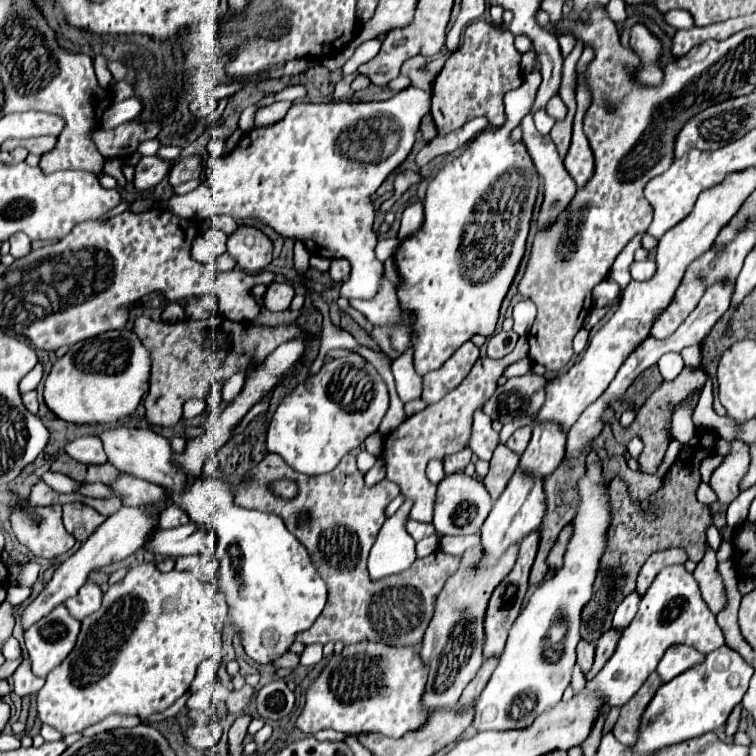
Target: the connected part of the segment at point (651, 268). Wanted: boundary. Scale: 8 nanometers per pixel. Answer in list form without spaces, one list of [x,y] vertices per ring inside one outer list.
[[[643,260],[643,262],[633,262],[629,268],[629,274],[633,280],[649,280],[655,274],[655,262],[653,260]]]

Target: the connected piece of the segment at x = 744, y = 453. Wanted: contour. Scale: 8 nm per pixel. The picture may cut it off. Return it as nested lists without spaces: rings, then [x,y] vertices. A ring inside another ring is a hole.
[[[743,442],[731,444],[731,454],[713,472],[711,488],[719,496],[721,504],[729,504],[739,496],[739,480],[749,468],[749,446]]]

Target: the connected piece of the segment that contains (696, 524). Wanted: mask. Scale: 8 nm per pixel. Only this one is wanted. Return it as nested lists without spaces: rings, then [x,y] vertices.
[[[697,428],[695,436],[687,444],[681,446],[677,460],[667,470],[661,490],[651,494],[647,500],[637,502],[637,510],[633,510],[633,500],[629,498],[627,484],[619,476],[615,476],[611,480],[609,496],[611,496],[613,522],[609,528],[607,550],[601,558],[593,598],[583,608],[583,614],[581,614],[583,640],[597,642],[601,634],[611,630],[611,618],[615,614],[615,606],[619,602],[623,602],[625,594],[631,594],[631,590],[635,590],[637,574],[653,552],[667,550],[667,548],[683,548],[689,554],[689,560],[699,562],[699,558],[703,558],[703,554],[709,546],[705,532],[713,524],[713,520],[711,520],[709,506],[701,504],[697,500],[695,492],[701,484],[699,466],[705,458],[709,458],[713,454],[715,438],[717,438],[717,430]]]

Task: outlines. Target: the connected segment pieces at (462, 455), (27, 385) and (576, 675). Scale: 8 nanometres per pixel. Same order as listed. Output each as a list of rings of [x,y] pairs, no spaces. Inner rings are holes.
[[[469,448],[461,450],[459,454],[447,456],[445,458],[445,472],[459,472],[459,470],[463,470],[471,462],[471,456],[473,456],[473,452]]]
[[[37,364],[23,380],[21,380],[21,386],[19,386],[19,390],[21,392],[29,392],[29,390],[35,390],[37,388],[37,384],[41,382],[41,376],[43,376],[43,366],[41,364]]]
[[[575,665],[570,683],[574,695],[579,694],[579,692],[581,692],[583,688],[585,688],[586,684],[587,684],[587,680],[580,666]]]

